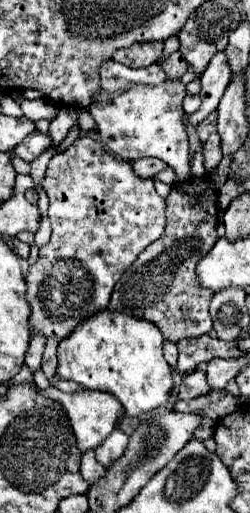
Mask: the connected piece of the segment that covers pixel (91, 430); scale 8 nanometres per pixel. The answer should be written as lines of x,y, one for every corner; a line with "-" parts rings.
49,388
47,392
43,392
45,396
57,400
67,416
69,416
69,422
71,422
71,428
73,428
73,434
77,438
77,448
81,452
89,452
89,450
95,450
115,428
115,422
123,416
123,408
119,408
119,404
115,404
115,400
111,400
111,396
107,396
107,392
79,392
79,394
65,394
57,388

